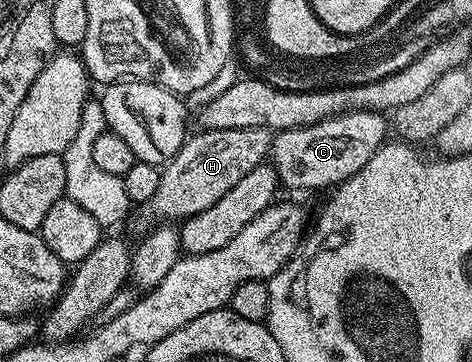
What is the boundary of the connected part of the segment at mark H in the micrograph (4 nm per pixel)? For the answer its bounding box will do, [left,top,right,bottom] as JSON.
[144,127,272,221]

